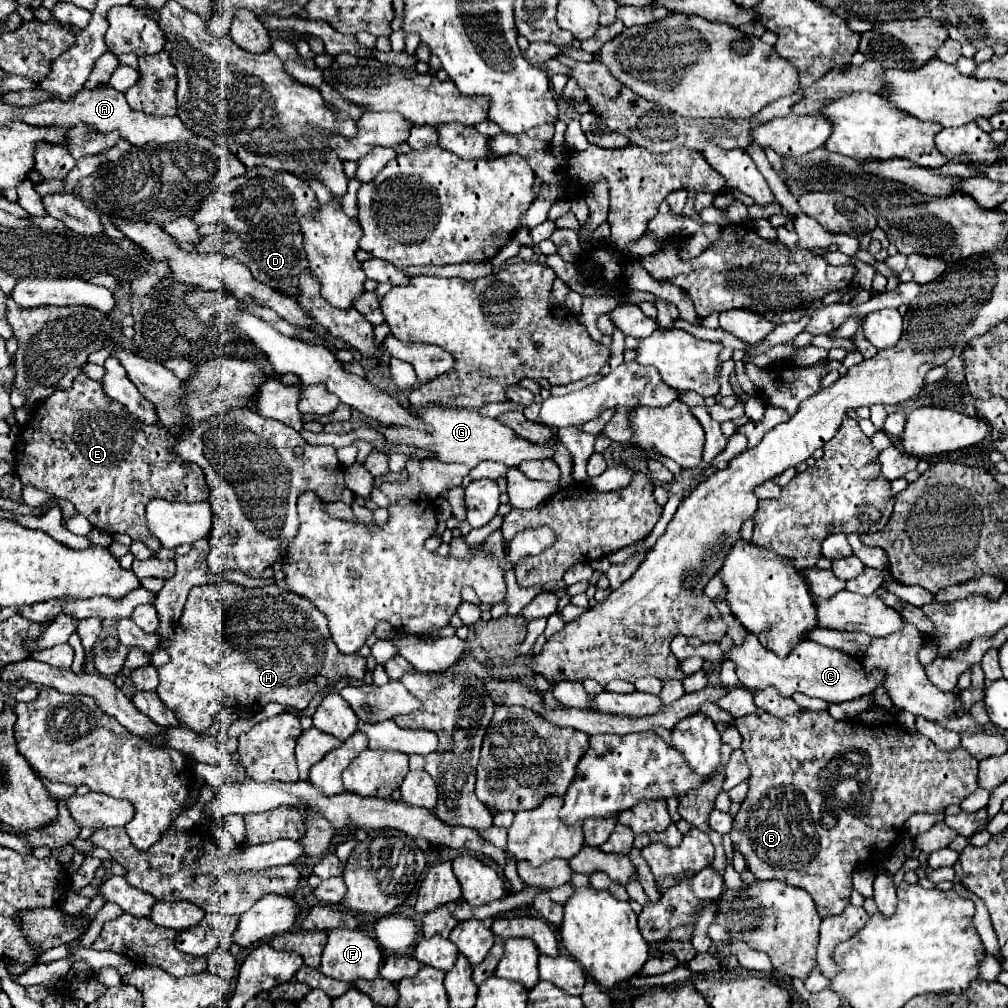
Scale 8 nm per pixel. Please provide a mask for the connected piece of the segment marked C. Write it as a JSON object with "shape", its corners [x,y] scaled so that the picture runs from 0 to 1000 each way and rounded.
{"shape":[[[741,629],[741,633],[733,641],[727,639],[723,647],[717,647],[713,639],[695,639],[691,641],[691,645],[699,649],[697,655],[703,659],[715,661],[719,655],[725,655],[729,659],[729,667],[735,679],[747,687],[757,685],[761,681],[769,681],[777,690],[797,687],[807,692],[816,692],[818,696],[838,696],[864,688],[876,677],[876,669],[872,669],[872,665],[868,665],[868,669],[858,669],[852,655],[846,655],[842,649],[818,643],[805,635],[793,637],[779,653],[759,643],[747,629]]]}

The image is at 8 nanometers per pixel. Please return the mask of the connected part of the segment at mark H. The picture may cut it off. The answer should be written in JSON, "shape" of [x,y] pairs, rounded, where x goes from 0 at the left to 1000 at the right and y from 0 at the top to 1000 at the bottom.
{"shape":[[[225,575],[195,582],[199,583],[188,587],[181,611],[175,619],[172,639],[168,643],[170,655],[156,663],[156,688],[176,708],[180,718],[189,724],[203,726],[219,702],[249,700],[251,704],[257,704],[267,696],[277,696],[303,704],[314,683],[322,683],[328,675],[342,671],[358,675],[362,671],[362,653],[336,649],[328,635],[324,613],[313,605],[307,595],[285,587],[283,583],[241,583]]]}

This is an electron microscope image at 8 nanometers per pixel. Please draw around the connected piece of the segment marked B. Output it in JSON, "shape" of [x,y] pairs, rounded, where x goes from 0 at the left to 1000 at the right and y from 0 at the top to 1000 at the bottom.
{"shape":[[[749,704],[729,714],[729,722],[737,730],[745,770],[741,792],[727,815],[725,833],[739,849],[749,871],[775,873],[801,883],[814,911],[836,905],[846,883],[846,863],[852,857],[874,853],[864,849],[880,847],[896,815],[906,806],[936,806],[941,798],[953,798],[971,782],[971,754],[959,744],[953,740],[943,746],[932,744],[920,730],[904,728],[886,718],[860,720],[850,714],[828,714],[820,704],[797,704],[779,712]]]}

